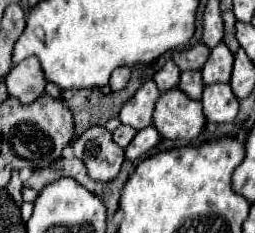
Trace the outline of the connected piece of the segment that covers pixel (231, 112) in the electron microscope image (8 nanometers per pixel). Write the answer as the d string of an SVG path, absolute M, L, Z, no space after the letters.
M229 83L219 85L207 85L203 89L203 115L211 123L229 123L235 119L239 111L237 97L231 93Z

